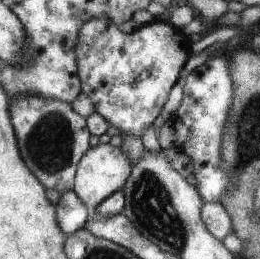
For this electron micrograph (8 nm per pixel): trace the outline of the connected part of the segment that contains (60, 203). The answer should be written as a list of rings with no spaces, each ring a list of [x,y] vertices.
[[[72,189],[58,195],[57,203],[54,205],[55,217],[61,231],[68,236],[84,227],[90,211]]]

